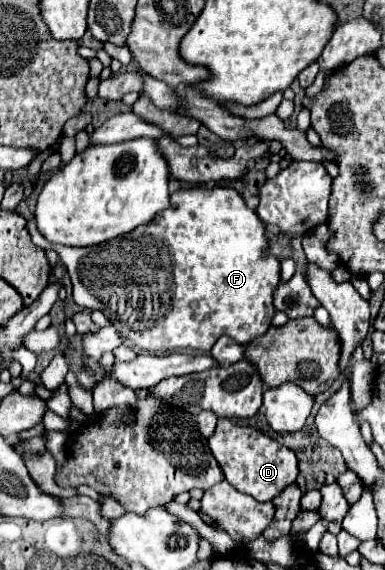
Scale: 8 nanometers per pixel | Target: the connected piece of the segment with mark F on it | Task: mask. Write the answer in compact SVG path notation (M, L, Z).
M191 187L191 189L181 189L175 191L171 195L171 205L167 209L163 209L161 213L155 215L155 219L147 225L141 225L137 229L133 229L127 235L121 235L117 239L111 239L107 243L99 243L95 247L65 247L65 245L51 245L49 241L45 241L37 227L35 221L27 221L29 233L33 237L33 243L39 245L41 249L53 249L61 263L67 267L67 273L71 277L71 285L73 285L73 301L79 307L85 309L99 309L101 313L107 313L107 319L111 321L111 325L119 331L119 335L127 341L131 341L133 345L141 347L141 349L149 349L149 351L173 351L173 349L199 349L199 351L211 351L211 347L215 345L215 341L221 335L227 335L231 339L235 339L239 345L247 345L251 343L255 337L261 337L269 325L271 319L275 315L275 307L273 307L273 291L279 285L279 261L275 257L263 257L263 249L267 247L267 237L265 237L265 227L259 221L257 213L253 209L249 209L245 205L245 201L241 199L241 195L231 189L231 187L211 187L211 189L203 189L203 187Z

